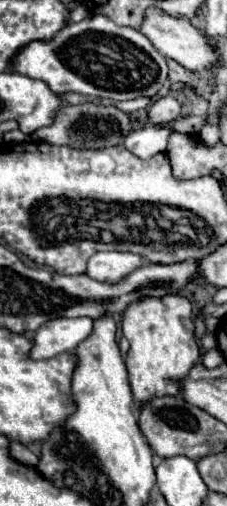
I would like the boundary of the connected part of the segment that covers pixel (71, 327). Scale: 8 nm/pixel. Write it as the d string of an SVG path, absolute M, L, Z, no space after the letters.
M77 317L77 319L53 319L47 321L37 333L33 333L33 359L49 359L65 351L73 351L79 343L83 343L93 331L91 317Z

